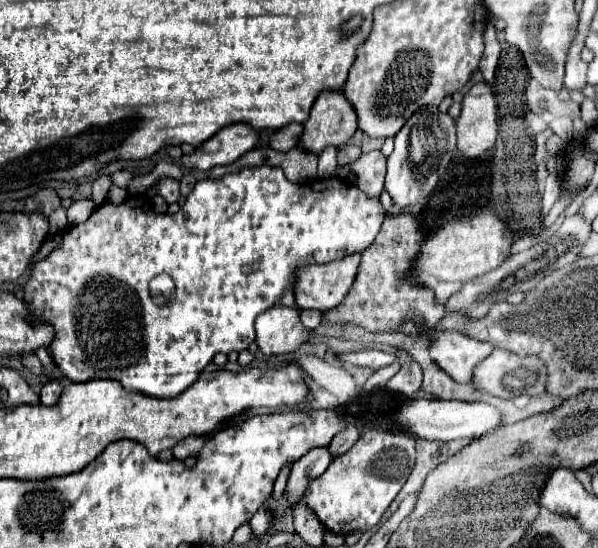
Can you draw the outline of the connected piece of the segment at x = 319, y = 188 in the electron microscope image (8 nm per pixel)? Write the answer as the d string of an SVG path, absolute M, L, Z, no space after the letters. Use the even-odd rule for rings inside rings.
M258 166L258 168L246 168L240 170L236 174L228 174L222 176L220 180L200 180L194 190L188 194L184 206L176 212L176 214L156 214L154 210L150 210L150 202L144 200L144 196L132 196L122 204L102 204L100 208L94 210L94 214L78 224L78 226L70 226L70 230L64 232L62 244L58 248L54 248L44 260L36 262L32 266L32 274L30 280L24 286L24 300L30 304L30 310L34 312L36 318L50 322L56 330L56 338L50 344L50 354L56 362L56 366L62 370L62 374L66 374L68 380L72 382L86 382L86 380L94 380L94 378L112 378L122 382L122 386L126 390L134 390L134 392L142 392L148 396L156 396L156 398L174 398L178 394L182 394L188 386L194 384L194 380L198 378L198 374L204 370L204 366L214 358L214 354L218 352L240 352L246 350L252 342L254 342L254 320L258 314L274 308L274 306L288 306L288 308L296 308L296 270L308 264L326 264L338 258L344 258L348 254L356 254L356 252L364 252L376 238L380 224L384 218L384 208L378 200L370 200L366 198L366 194L362 194L358 190L358 186L340 180L336 176L332 178L316 178L310 180L306 184L294 184L290 182L282 168L272 168L272 166ZM158 274L170 274L174 280L174 298L166 304L154 304L152 296L150 296L150 288L148 282L158 276Z

